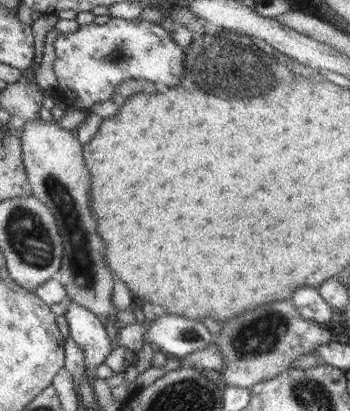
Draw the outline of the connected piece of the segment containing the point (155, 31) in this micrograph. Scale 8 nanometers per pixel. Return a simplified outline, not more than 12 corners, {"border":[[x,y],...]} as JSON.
{"border":[[110,17],[53,42],[53,92],[89,112],[127,79],[180,84],[185,48]]}

